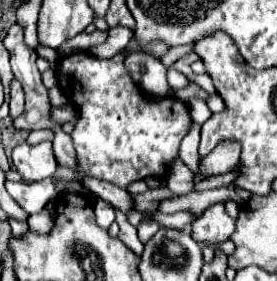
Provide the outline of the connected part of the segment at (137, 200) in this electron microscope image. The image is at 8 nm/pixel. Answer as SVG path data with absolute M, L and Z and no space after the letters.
M164 187L164 191L146 191L142 195L132 195L130 193L130 197L132 197L134 205L136 205L134 207L136 211L156 211L158 201L164 199L164 197L174 197L174 193Z

